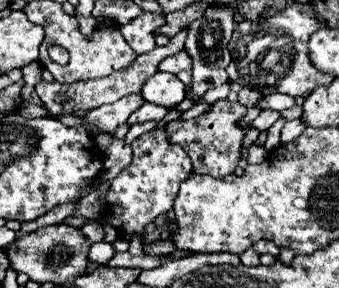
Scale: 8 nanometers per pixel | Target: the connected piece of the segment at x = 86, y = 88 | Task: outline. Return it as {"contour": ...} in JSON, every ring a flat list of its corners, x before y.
{"contour":[[187,29,179,31,167,45,163,47,157,47,153,49,151,53,143,53,139,55,127,69,121,69,119,73,113,73,113,75,107,75,107,77,101,77,101,79,91,79,91,81,79,81,75,85,61,85,57,81,53,83,45,83,41,81,35,91,39,95,39,99,43,101,45,109,49,111,49,115,61,115,61,113,75,113,75,111,87,111,87,109,95,109,99,105,105,105,105,103,113,103,129,93,139,93,143,83,155,75,159,71,159,63,165,59,165,57,171,57,175,53,179,53,185,45,185,37,187,37]]}

